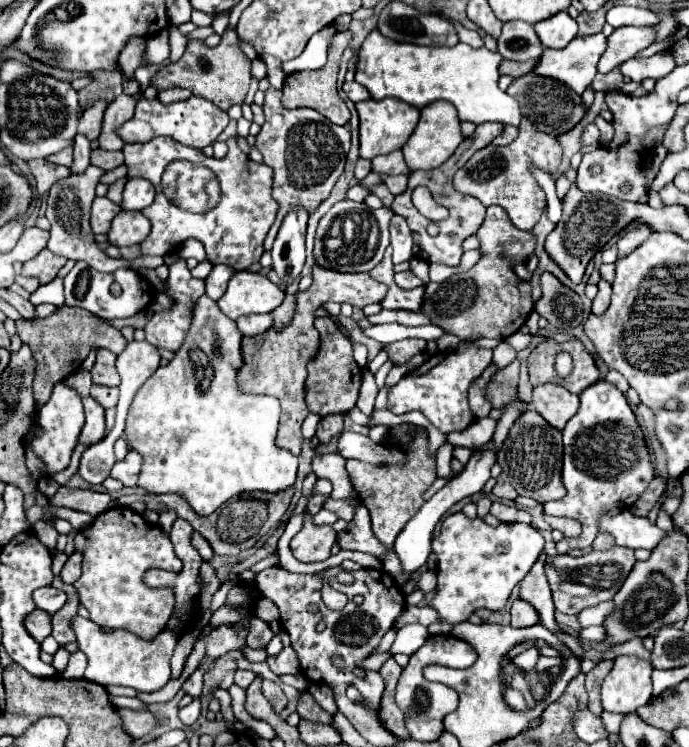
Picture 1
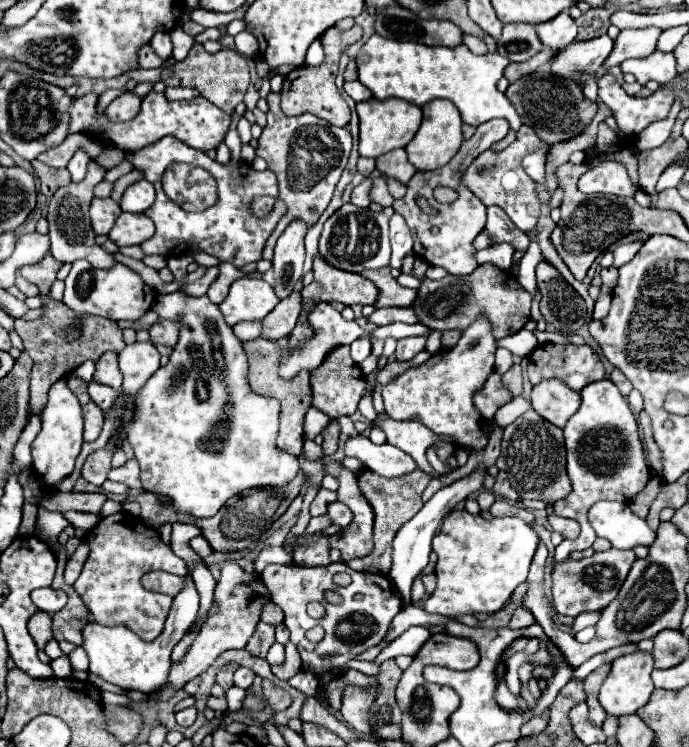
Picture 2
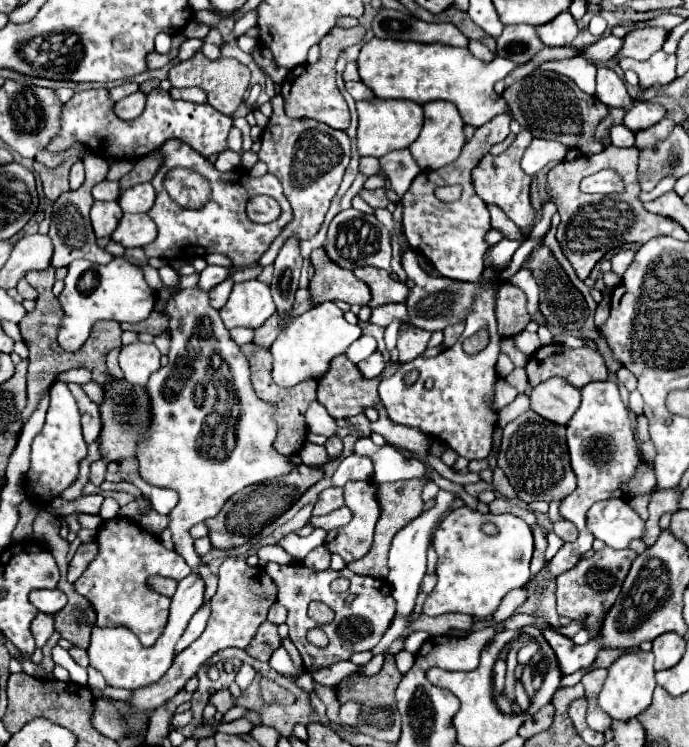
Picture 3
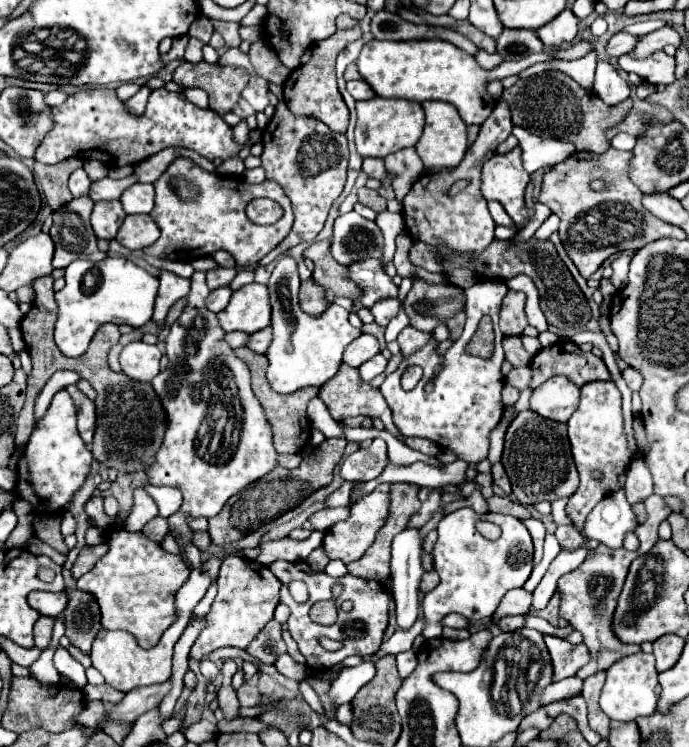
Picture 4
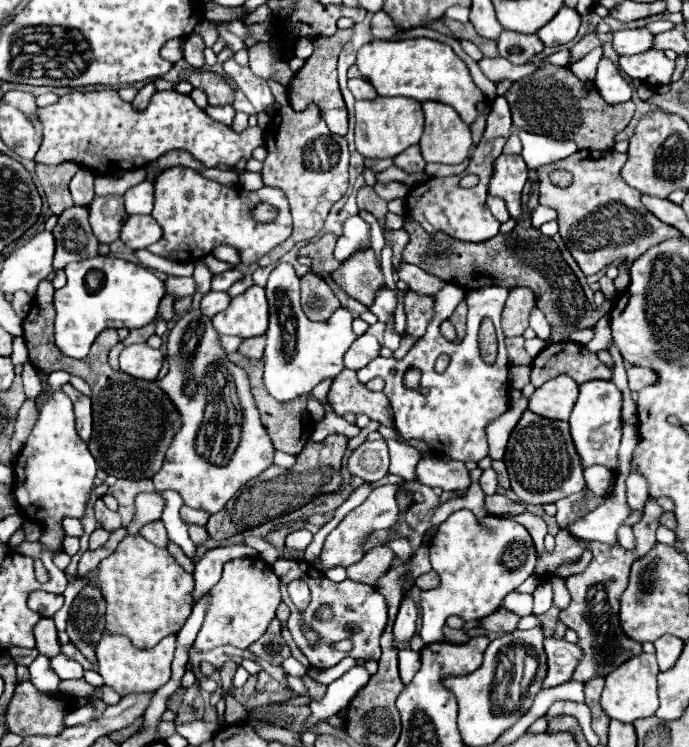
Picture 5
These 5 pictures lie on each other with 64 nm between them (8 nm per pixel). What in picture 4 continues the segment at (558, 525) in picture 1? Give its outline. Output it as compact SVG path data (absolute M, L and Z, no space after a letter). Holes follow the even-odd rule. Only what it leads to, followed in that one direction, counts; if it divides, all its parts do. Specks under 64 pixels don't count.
M558 526L556 538L558 538L562 550L578 550L582 546L586 546L588 550L594 550L598 546L598 542L594 542L594 540L584 540L574 526Z

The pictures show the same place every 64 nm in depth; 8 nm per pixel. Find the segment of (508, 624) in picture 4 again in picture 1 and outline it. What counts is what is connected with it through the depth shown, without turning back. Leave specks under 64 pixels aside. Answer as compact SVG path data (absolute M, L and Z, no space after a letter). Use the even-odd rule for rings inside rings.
M516 600L512 606L512 622L510 626L514 628L526 628L526 626L534 626L538 622L534 608L530 608L528 604L524 604L522 600Z

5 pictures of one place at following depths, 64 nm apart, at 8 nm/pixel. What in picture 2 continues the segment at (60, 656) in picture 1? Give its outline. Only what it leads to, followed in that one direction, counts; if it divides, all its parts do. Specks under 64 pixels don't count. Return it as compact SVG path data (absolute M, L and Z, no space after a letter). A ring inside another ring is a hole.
M62 656L58 660L52 660L50 666L52 666L56 678L70 678L70 674L72 674L72 666L68 662L68 656Z

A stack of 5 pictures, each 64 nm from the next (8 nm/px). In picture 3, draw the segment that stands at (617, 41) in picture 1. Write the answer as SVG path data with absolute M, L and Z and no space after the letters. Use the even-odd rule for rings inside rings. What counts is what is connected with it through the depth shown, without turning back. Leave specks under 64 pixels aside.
M642 28L634 30L624 36L624 52L616 58L634 58L634 60L648 60L654 52L662 48L670 30L666 28Z

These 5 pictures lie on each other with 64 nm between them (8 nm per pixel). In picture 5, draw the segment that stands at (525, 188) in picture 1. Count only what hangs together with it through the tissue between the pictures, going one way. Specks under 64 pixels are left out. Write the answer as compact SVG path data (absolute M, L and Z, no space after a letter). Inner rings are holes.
M502 154L496 160L496 172L492 174L490 194L496 194L506 200L508 212L514 220L518 220L522 214L520 196L526 180L528 180L528 166L522 156Z

